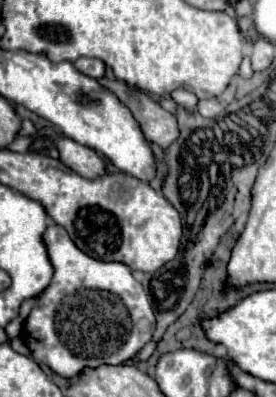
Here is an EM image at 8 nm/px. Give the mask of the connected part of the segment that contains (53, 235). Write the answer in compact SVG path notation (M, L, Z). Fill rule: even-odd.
M58 224L46 228L42 242L48 250L54 276L36 296L38 302L30 310L22 328L22 340L32 358L68 380L80 378L84 368L126 364L146 342L150 342L152 326L156 326L142 284L134 280L126 264L98 262L86 256L70 240L66 228Z

